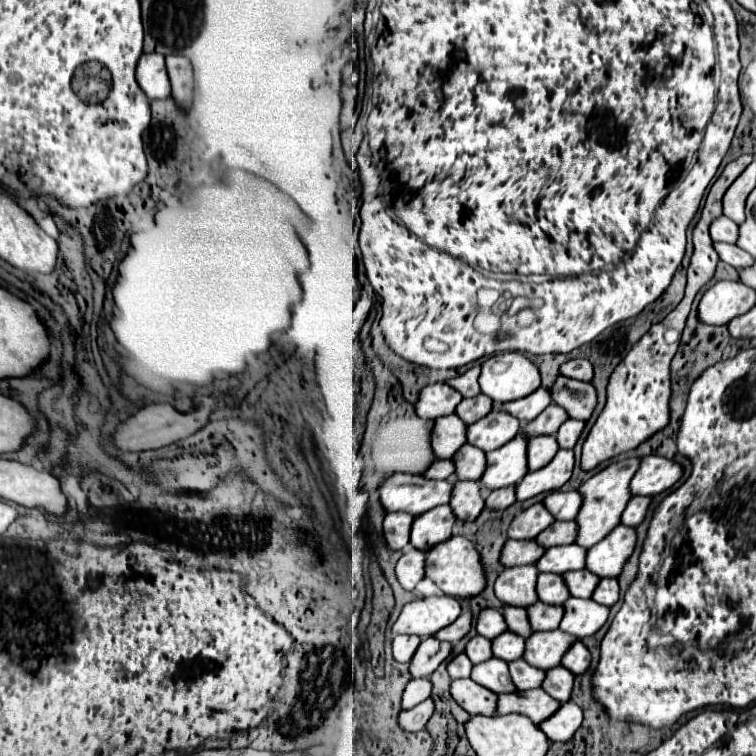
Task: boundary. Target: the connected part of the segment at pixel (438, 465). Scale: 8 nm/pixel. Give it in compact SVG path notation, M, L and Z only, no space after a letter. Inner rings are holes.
M436 460L426 472L424 476L430 480L448 480L452 474L456 472L454 462L452 460Z

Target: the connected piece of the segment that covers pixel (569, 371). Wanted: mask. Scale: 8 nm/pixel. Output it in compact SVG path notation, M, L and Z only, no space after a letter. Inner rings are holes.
M582 358L568 360L566 364L560 366L560 372L562 372L562 376L574 378L574 380L582 380L582 382L590 382L592 376L594 376L592 364L588 360L582 360Z

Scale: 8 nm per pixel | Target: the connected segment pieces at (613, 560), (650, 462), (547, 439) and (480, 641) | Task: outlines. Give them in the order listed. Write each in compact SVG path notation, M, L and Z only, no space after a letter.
M618 526L610 536L606 536L602 542L594 544L586 558L586 568L600 578L618 578L624 564L632 556L636 548L636 528L630 526Z
M646 456L640 464L640 470L632 478L630 490L632 494L642 494L642 496L656 496L664 490L670 490L680 478L684 470L678 462L664 458L664 456Z
M532 436L528 442L528 468L540 470L544 468L558 452L558 442L554 436Z
M474 636L466 646L466 656L472 660L472 664L480 664L480 662L490 660L494 656L492 648L490 648L490 640L486 640L482 636Z

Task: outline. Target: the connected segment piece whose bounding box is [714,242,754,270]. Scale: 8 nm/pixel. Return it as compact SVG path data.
M716 242L714 244L720 260L724 260L726 264L734 266L736 270L744 270L748 266L754 264L754 258L748 254L748 252L742 252L736 244L722 244L722 242Z

